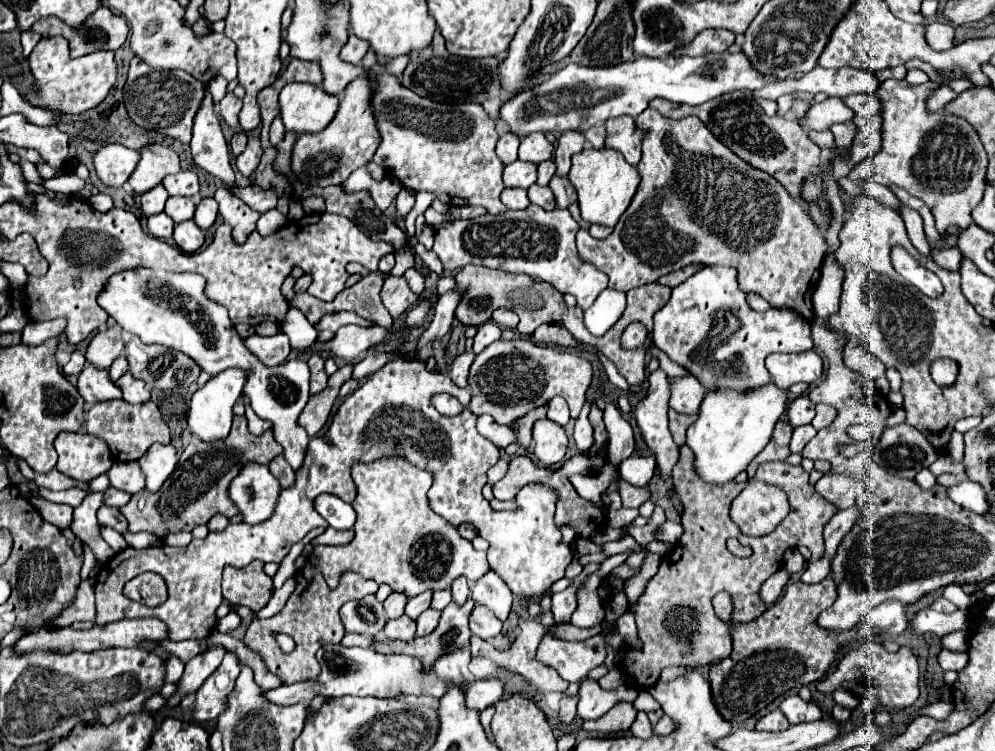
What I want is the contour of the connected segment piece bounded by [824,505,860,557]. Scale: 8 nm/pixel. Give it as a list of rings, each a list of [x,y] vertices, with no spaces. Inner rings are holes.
[[[854,505],[846,510],[838,511],[832,521],[824,527],[824,543],[826,543],[826,557],[836,555],[836,547],[840,545],[842,537],[850,531],[854,523],[859,518],[859,509]],[[846,513],[846,515],[844,515]]]

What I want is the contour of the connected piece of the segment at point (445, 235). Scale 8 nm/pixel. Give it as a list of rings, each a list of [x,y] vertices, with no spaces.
[[[530,205],[522,211],[506,211],[502,215],[482,215],[476,219],[452,221],[434,229],[432,250],[444,263],[446,271],[460,271],[468,263],[502,269],[510,273],[528,273],[540,281],[554,285],[560,293],[576,297],[582,309],[588,309],[598,293],[608,287],[606,273],[582,261],[576,249],[576,233],[580,225],[570,217],[568,209],[546,211]]]

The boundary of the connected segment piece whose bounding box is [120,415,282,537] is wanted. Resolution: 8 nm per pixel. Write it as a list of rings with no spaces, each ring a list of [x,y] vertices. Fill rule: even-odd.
[[[234,417],[232,431],[222,441],[202,441],[200,437],[192,437],[186,449],[180,455],[176,471],[168,477],[168,481],[160,487],[160,491],[152,493],[148,489],[134,493],[126,507],[120,509],[128,521],[128,531],[150,531],[158,537],[166,537],[176,531],[192,531],[198,525],[206,525],[216,513],[226,517],[238,515],[236,505],[228,497],[230,481],[240,473],[244,463],[262,463],[268,465],[274,457],[282,455],[282,447],[276,443],[274,433],[252,435],[246,425],[246,417]]]

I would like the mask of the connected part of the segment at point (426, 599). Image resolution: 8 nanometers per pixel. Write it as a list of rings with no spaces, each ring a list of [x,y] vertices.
[[[424,591],[422,595],[412,597],[406,605],[406,615],[412,619],[418,619],[420,613],[424,613],[430,607],[430,601],[432,601],[432,591]]]

